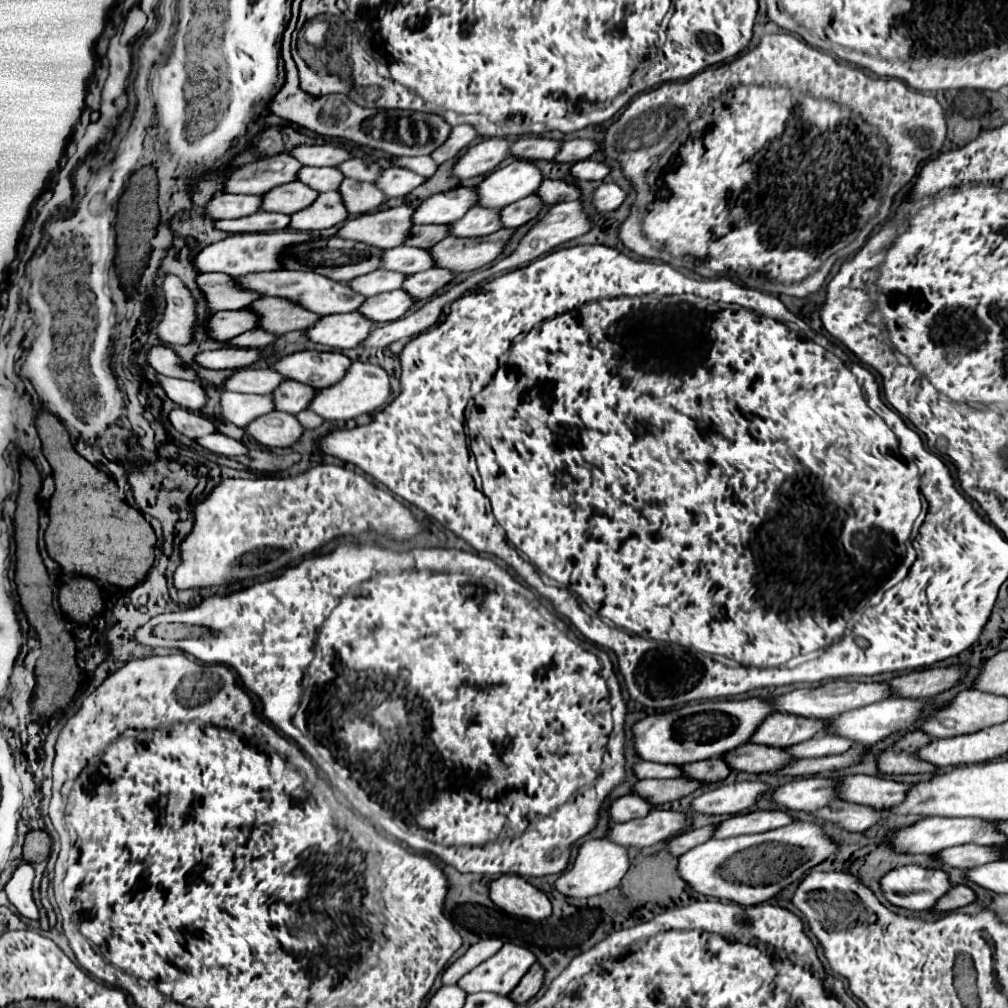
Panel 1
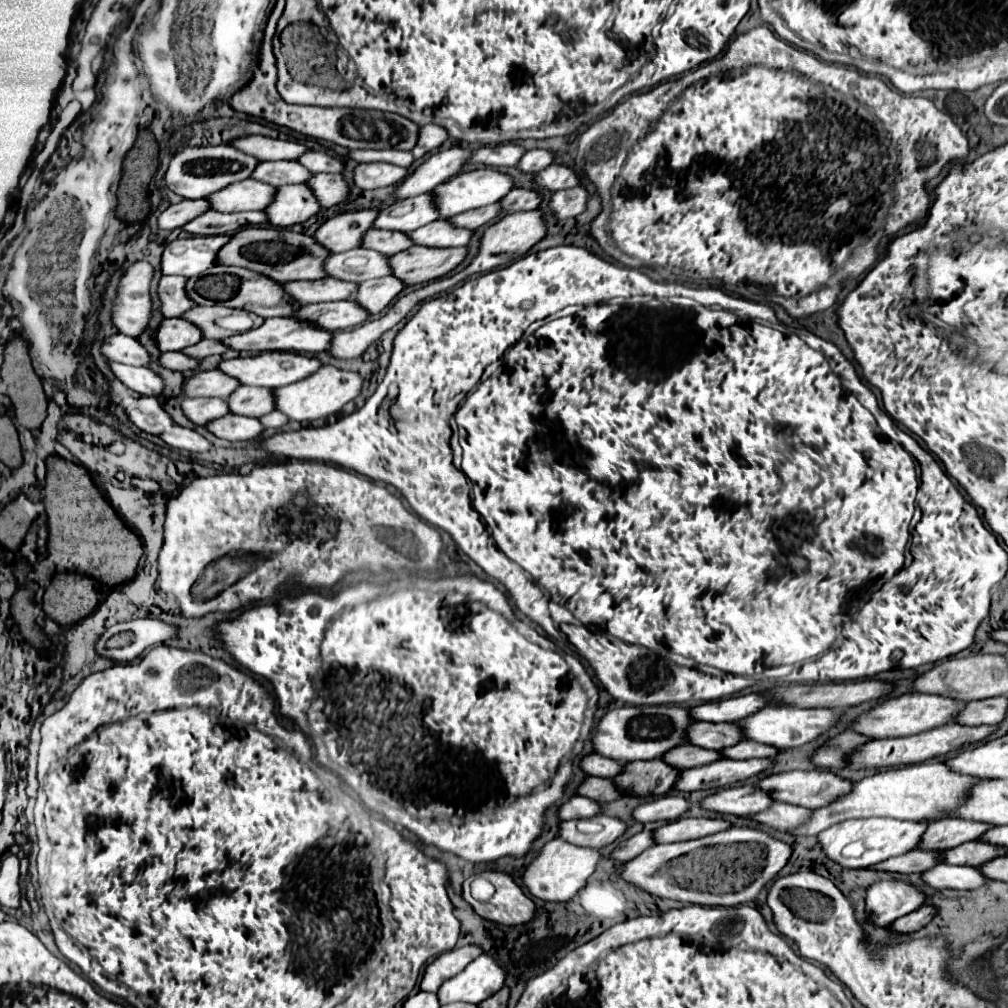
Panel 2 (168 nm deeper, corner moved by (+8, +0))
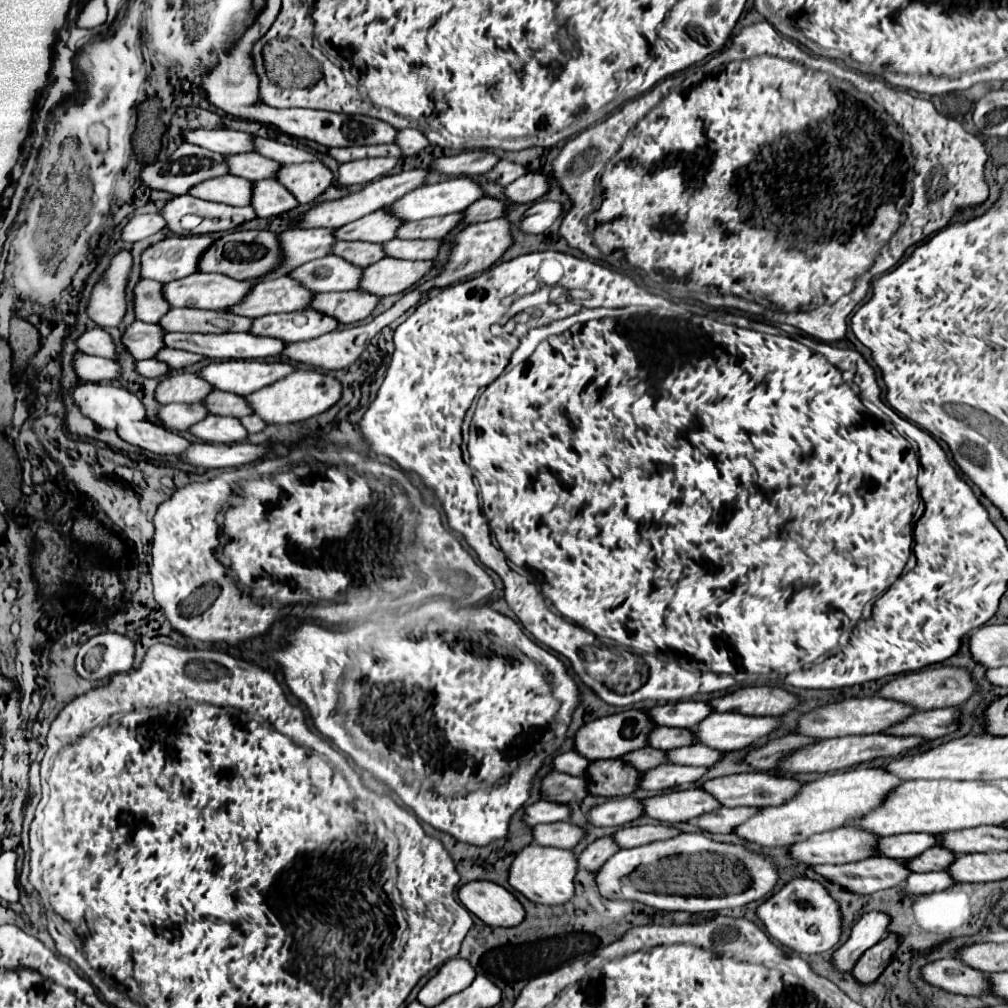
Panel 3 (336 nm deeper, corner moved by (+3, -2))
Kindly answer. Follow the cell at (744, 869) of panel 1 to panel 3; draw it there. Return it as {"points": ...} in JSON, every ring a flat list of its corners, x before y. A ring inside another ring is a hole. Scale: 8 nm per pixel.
{"points":[[679,834,675,838,657,840,645,846,615,852,603,868,595,872,599,892,611,900,631,900,651,906,661,912,717,912,727,908,745,906,753,900,763,900,777,882,777,870,767,856,749,852,737,844,721,844,705,838,703,834]]}

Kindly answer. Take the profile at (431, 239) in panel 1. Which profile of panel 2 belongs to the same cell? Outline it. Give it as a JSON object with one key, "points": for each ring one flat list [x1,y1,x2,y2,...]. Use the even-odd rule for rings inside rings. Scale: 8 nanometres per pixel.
{"points":[[372,228,366,238,364,238,364,244,366,248,374,248,386,256,394,256,402,250,408,250,410,246,414,246,412,238,408,238,406,232,396,232,396,230,378,230,378,228]]}

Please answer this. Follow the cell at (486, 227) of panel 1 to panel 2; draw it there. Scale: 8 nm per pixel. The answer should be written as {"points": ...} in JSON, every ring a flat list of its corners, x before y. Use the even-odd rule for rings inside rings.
{"points":[[438,218,414,232,410,232,410,238,414,244,420,246,432,246,432,248,448,248,448,246,466,246,472,238,472,230,454,226,448,222,448,218]]}

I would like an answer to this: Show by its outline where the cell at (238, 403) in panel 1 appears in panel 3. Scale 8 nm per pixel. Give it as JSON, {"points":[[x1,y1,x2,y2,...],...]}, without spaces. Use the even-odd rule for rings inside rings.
{"points":[[167,404,157,410,157,418,161,424,175,432,185,432,191,428,191,424,203,420,209,412,203,408,203,404]]}

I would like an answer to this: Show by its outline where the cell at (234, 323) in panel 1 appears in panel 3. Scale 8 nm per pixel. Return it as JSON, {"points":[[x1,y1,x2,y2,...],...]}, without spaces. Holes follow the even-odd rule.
{"points":[[133,322,125,328,121,342,135,362,153,358,155,352,163,348,163,328,159,328,159,324]]}

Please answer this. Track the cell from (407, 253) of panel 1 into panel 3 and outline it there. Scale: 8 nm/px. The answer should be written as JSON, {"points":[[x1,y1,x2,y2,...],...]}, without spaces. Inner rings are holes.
{"points":[[323,256,301,264,299,268,291,270,287,276,297,280,309,292,343,292,355,290,359,286,359,276,363,268,347,264,343,258,337,256]]}

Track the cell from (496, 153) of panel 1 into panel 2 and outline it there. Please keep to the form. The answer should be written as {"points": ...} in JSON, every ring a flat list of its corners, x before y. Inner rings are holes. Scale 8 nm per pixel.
{"points":[[450,148,432,154,428,160,424,160,422,166,416,168,414,174,402,180,402,184,396,188,396,196,410,198,434,190,438,184,454,178,470,158,472,150,468,148]]}

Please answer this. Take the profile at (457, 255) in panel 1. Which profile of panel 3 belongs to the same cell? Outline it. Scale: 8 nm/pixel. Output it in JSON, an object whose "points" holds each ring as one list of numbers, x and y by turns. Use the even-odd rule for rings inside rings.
{"points":[[383,258,367,268,363,268,363,276,359,282,361,292,369,292,373,296,391,296,409,290,421,276,425,276,433,268,429,260,391,260]]}

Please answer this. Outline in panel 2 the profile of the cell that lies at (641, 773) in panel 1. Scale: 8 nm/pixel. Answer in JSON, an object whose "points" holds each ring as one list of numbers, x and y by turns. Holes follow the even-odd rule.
{"points":[[600,754,584,756,582,762,580,762,580,768,590,776,602,776,602,778,616,778,618,774,624,772,622,762,616,762,612,758,600,756]]}

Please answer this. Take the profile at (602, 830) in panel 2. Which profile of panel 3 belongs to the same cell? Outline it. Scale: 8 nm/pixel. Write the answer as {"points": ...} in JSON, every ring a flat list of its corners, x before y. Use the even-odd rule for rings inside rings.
{"points":[[551,822,551,824,533,826,531,836,533,836,533,842,539,846,571,850,583,838,583,830,569,822]]}

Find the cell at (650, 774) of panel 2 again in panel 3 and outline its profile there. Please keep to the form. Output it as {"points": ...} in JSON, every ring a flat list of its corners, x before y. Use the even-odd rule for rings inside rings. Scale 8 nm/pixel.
{"points":[[595,760,585,772,587,792,591,796,603,798,629,796,637,790,637,778,639,772,635,768,629,768,629,764,623,764,621,760]]}

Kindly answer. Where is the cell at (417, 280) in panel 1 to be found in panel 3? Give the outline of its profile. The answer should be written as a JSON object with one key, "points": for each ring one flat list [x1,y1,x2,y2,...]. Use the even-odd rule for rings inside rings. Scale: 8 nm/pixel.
{"points":[[351,290,351,292,331,292,331,294,315,294,311,298,309,308,321,314,335,318,341,324,363,320,371,314,379,298,367,296,367,292]]}

